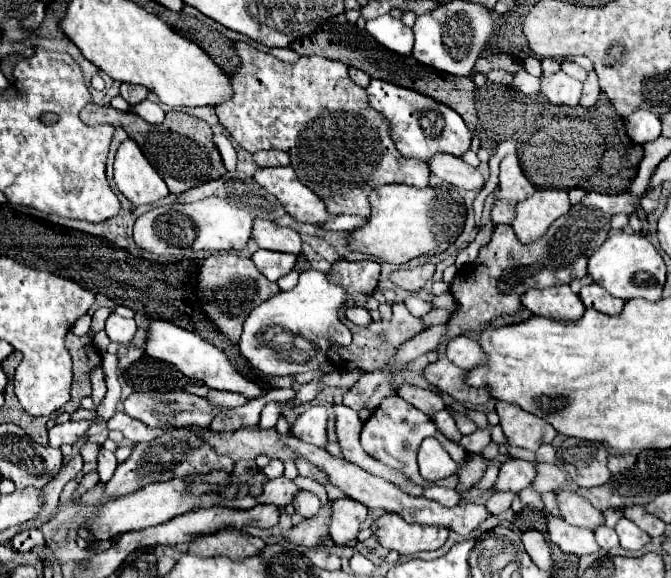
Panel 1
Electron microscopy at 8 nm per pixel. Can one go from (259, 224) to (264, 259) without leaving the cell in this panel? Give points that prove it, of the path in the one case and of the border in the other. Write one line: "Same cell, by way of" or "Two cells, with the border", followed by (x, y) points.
Two cells, with the border (260, 249), (284, 253), (288, 252), (291, 254), (295, 254), (295, 256), (299, 256)

